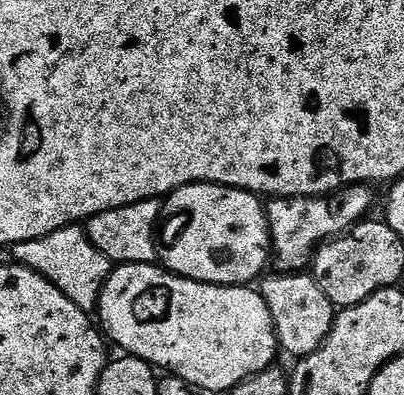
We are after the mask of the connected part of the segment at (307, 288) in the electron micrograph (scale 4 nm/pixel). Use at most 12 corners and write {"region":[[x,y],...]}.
{"region":[[274,272],[260,293],[279,347],[301,360],[336,308],[309,273]]}

